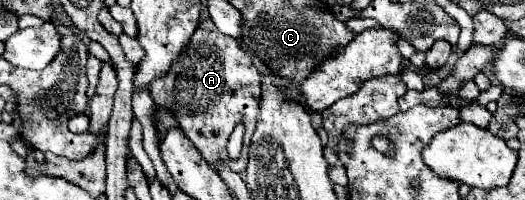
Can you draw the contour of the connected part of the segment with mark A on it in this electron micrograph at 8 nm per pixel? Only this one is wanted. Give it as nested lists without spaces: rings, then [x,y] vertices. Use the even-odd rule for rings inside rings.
[[[211,19],[199,23],[189,45],[175,59],[171,71],[155,79],[149,87],[151,97],[157,107],[173,113],[179,123],[179,129],[189,141],[205,155],[205,161],[217,171],[219,161],[231,165],[233,171],[241,173],[247,167],[247,150],[251,144],[253,131],[257,124],[257,105],[261,97],[259,89],[259,71],[251,61],[251,55],[233,39],[223,35]],[[243,121],[245,134],[241,157],[229,161],[227,142],[235,125]]]

